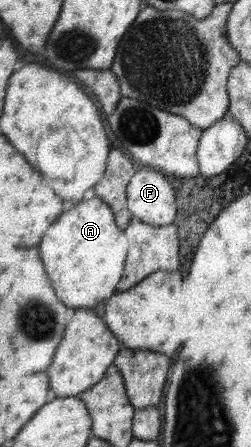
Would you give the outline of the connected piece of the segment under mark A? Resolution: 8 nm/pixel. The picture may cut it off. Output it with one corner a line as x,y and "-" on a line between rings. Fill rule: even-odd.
87,195
86,198
79,200
69,211
63,211
55,223
43,233
43,239
39,243
39,257
43,261
47,279
55,291
55,297
63,301
63,305
75,308
93,309
97,303
111,297
116,292
115,286
121,279
121,273
125,265
127,240
123,230
119,230
114,223
113,213
109,206
97,196

